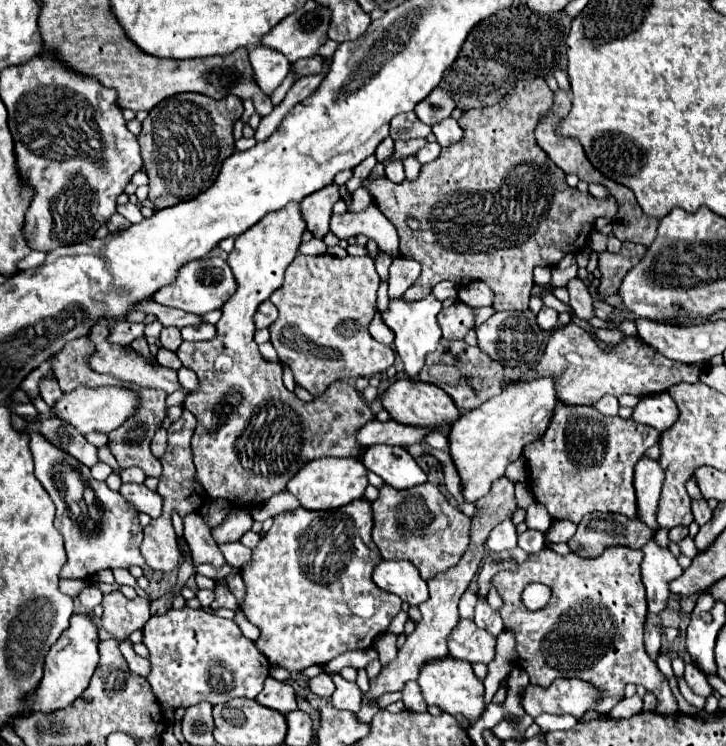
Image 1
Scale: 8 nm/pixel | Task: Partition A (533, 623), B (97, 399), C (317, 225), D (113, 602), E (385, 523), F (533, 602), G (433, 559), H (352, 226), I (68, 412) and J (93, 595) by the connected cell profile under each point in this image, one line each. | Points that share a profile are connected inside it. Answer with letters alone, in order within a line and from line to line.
A
B I
C
D
E G
F
H
J

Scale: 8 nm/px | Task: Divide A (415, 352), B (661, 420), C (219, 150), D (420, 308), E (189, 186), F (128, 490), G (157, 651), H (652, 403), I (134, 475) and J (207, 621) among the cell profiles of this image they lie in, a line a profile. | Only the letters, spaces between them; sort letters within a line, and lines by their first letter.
A D
B H
C E
F
G J
I

